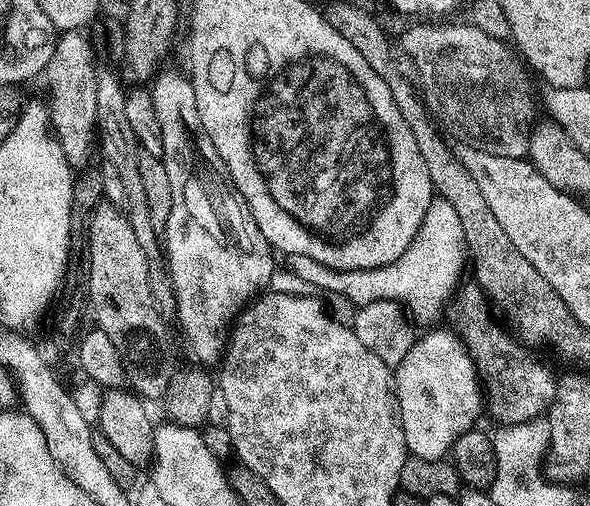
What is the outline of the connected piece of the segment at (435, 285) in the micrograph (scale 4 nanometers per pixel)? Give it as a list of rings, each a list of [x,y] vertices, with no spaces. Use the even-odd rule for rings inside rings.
[[[435,200],[432,201],[429,212],[425,212],[425,220],[421,224],[413,244],[409,244],[409,248],[393,264],[373,268],[372,270],[333,270],[317,264],[315,260],[309,260],[309,256],[297,256],[295,254],[295,262],[291,262],[287,269],[292,268],[292,266],[295,266],[292,273],[299,270],[297,276],[307,274],[305,284],[319,282],[316,291],[323,292],[327,286],[331,286],[331,289],[327,292],[328,295],[342,296],[356,308],[365,304],[373,304],[377,300],[398,302],[400,306],[406,309],[416,327],[431,328],[438,323],[435,321],[441,318],[449,299],[460,285],[461,277],[459,278],[459,273],[462,272],[463,266],[465,270],[465,247],[463,245],[463,233],[461,232],[461,220],[457,220],[457,212],[453,212],[453,208],[448,202]]]

